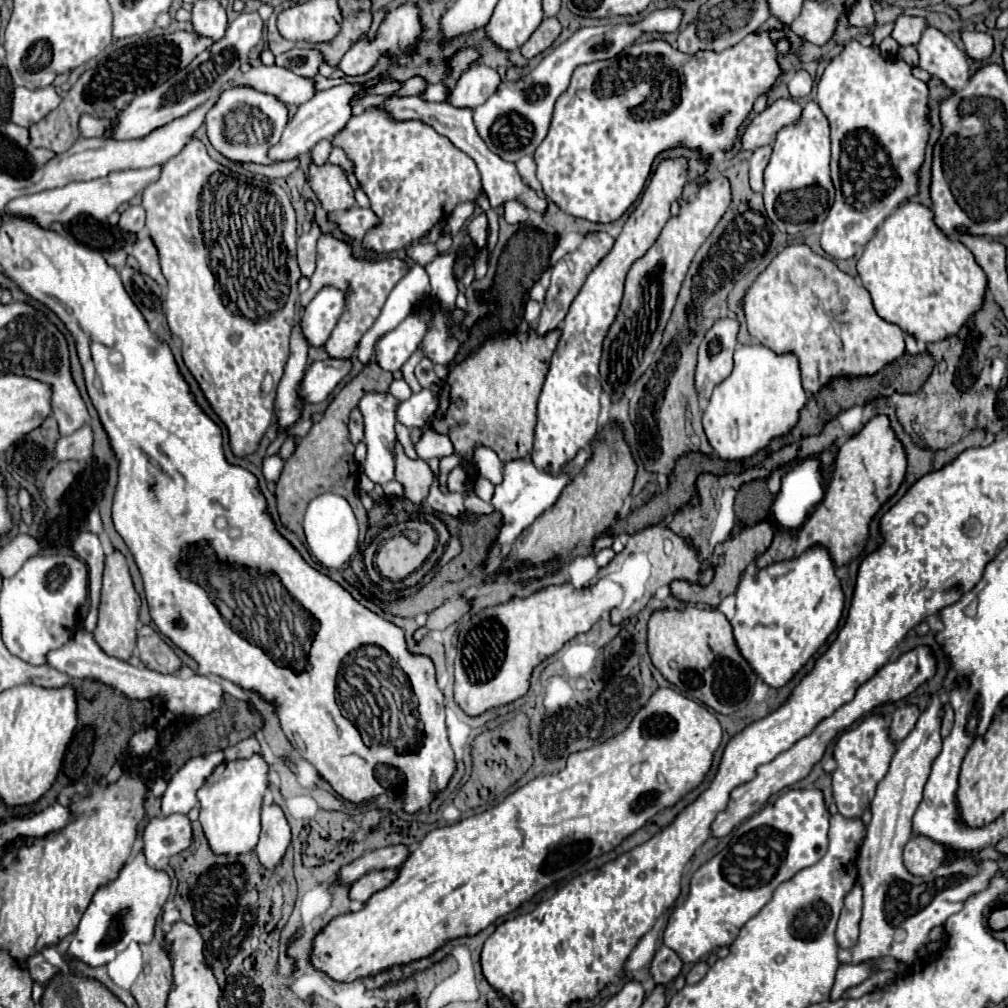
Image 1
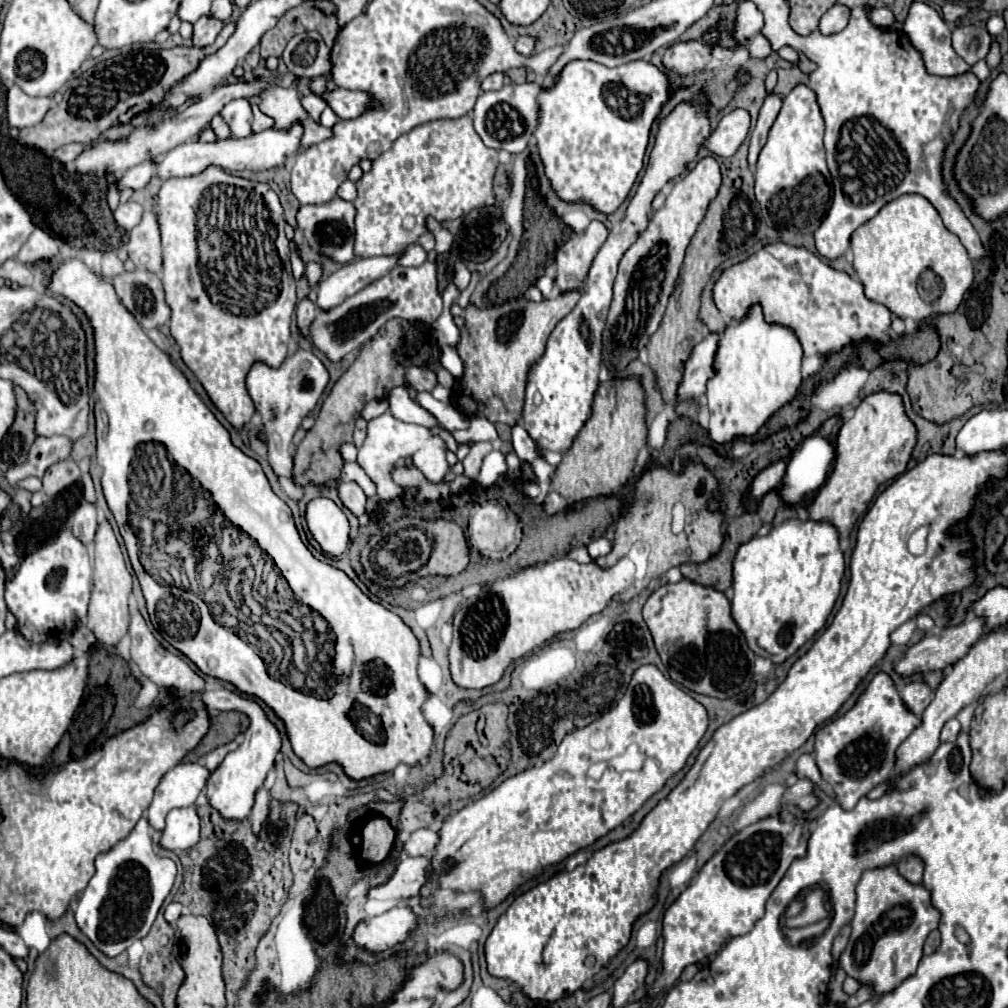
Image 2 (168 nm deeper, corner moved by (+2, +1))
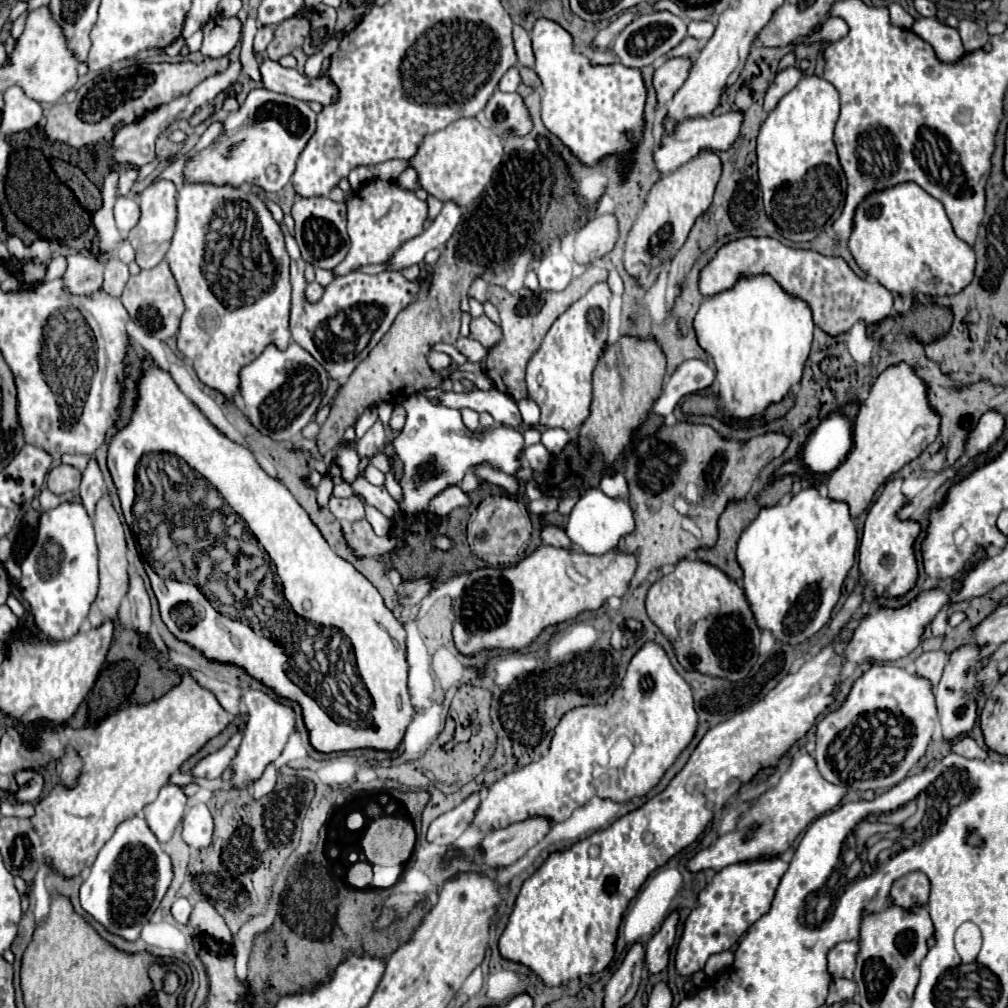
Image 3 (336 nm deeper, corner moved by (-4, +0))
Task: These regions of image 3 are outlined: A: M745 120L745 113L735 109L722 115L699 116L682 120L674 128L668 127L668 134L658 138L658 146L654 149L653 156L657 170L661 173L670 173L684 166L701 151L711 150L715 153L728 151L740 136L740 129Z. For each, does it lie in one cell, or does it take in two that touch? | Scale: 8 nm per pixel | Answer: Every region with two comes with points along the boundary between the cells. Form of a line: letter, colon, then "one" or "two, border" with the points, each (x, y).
A: one

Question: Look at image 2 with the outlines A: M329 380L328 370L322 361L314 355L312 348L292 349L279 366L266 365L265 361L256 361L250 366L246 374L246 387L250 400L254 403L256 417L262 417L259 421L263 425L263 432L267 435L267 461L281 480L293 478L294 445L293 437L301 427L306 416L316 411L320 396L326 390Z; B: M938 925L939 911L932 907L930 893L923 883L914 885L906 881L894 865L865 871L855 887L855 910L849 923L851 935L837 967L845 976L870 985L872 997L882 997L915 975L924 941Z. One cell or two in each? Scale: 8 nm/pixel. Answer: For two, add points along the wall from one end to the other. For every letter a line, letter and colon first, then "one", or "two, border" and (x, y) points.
A: one
B: one

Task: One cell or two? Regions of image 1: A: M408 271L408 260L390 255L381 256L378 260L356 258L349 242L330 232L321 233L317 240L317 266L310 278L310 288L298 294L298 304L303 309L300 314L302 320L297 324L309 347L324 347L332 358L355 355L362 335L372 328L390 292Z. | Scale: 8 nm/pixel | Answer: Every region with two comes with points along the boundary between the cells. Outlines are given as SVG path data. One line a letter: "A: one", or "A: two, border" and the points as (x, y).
A: two, border (302, 307), (326, 285), (332, 285), (343, 293), (344, 304), (340, 317), (323, 346)

